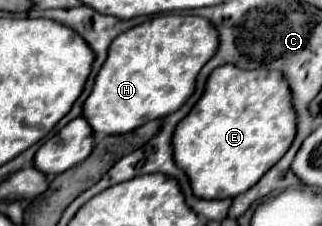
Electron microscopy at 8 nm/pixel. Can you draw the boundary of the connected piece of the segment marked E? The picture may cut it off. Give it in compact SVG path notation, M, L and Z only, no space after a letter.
M235 65L217 67L203 97L173 135L173 159L185 169L193 195L199 199L229 199L251 189L289 149L295 137L291 91L279 71L241 71Z

